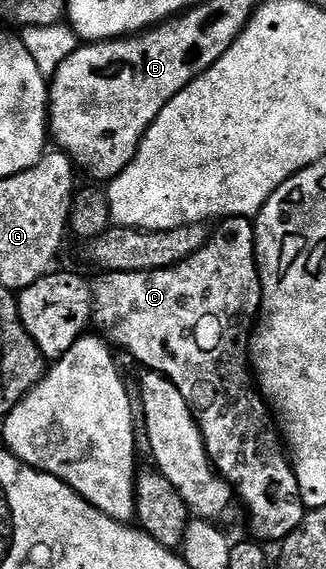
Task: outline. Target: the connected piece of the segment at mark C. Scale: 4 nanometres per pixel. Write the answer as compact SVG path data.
M226 217L220 222L220 225L221 230L218 233L216 230L210 236L209 242L199 251L195 251L195 255L183 259L183 263L179 263L175 267L167 267L154 273L105 273L92 285L91 282L84 281L77 273L50 271L45 277L41 277L35 283L31 283L31 287L20 290L16 294L19 315L22 317L23 327L27 329L27 335L31 335L31 339L35 339L35 343L39 347L41 354L44 355L46 362L57 361L64 353L71 351L74 343L90 332L89 324L94 321L102 329L100 332L118 350L120 350L119 348L126 349L139 364L145 365L141 367L144 367L148 372L158 373L166 377L179 391L179 395L183 395L183 399L187 399L189 410L193 412L193 417L197 420L197 425L201 429L201 434L205 440L205 450L214 470L230 485L239 501L245 504L245 509L249 512L250 519L253 520L254 534L252 533L252 536L261 543L270 543L269 541L280 543L291 535L291 531L295 531L299 527L299 523L303 523L307 510L305 504L301 501L297 473L291 464L290 454L283 444L282 434L271 416L270 408L265 404L265 398L261 396L255 384L255 378L249 363L249 338L261 312L261 274L257 271L257 248L255 247L255 235L253 234L254 222L248 217Z

